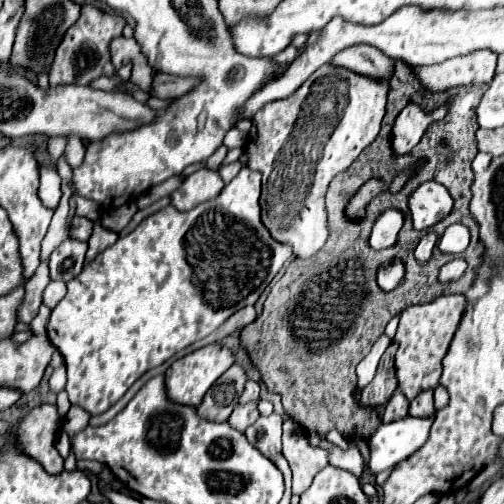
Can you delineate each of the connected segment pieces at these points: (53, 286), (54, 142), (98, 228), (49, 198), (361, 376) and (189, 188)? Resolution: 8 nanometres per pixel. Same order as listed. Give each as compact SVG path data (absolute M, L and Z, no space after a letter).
M51 281L47 287L45 287L45 293L43 293L43 301L47 307L55 307L67 293L67 285L63 281Z
M51 137L51 139L49 139L47 149L49 149L53 161L57 161L59 155L65 151L65 143L67 143L67 137Z
M95 221L93 235L89 237L89 249L87 249L85 263L91 263L101 251L105 251L107 247L111 247L115 241L117 241L117 233L111 231L111 229L105 229L101 225L101 221Z
M41 163L41 185L39 185L39 197L41 201L55 209L61 199L61 177L57 175L55 169L49 169Z
M383 333L383 335L375 341L375 345L373 345L371 351L367 353L367 357L356 366L356 375L358 379L357 386L359 387L360 392L364 386L368 385L374 378L379 359L381 359L381 355L385 353L385 349L387 349L389 345L391 345L391 339Z
M199 169L191 173L183 185L171 193L171 205L179 211L189 211L197 207L199 203L205 203L209 199L215 199L223 189L223 179L219 171L213 169Z

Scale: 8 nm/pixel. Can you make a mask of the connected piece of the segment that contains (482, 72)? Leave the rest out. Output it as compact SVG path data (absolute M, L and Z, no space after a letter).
M481 49L437 65L417 65L413 67L413 75L427 91L441 93L453 87L491 83L497 67L495 61L497 55L493 51Z

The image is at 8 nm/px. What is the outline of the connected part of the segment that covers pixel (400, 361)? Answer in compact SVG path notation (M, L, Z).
M443 295L431 303L409 305L401 313L401 321L395 333L395 343L399 345L395 357L395 369L399 379L399 389L411 401L425 389L435 389L443 371L443 357L453 341L453 335L463 319L467 307L465 295Z

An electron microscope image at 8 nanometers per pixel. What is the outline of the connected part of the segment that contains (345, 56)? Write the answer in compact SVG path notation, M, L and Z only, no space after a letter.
M353 45L341 53L337 53L331 61L337 67L345 67L355 71L357 75L387 81L395 71L395 59L387 57L379 49L371 45Z

